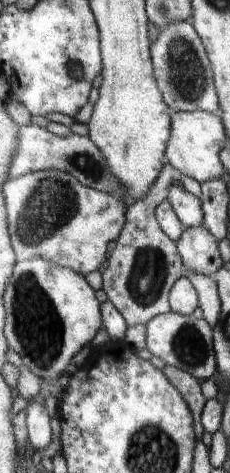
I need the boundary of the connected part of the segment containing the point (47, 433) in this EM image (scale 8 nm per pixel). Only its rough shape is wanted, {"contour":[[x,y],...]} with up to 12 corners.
{"contour":[[44,403],[26,408],[28,442],[44,452],[51,441],[51,418]]}

